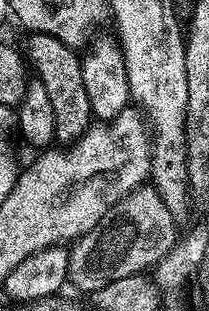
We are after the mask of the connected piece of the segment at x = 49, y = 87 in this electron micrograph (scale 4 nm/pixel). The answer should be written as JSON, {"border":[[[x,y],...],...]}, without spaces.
{"border":[[[40,31],[29,36],[24,58],[29,70],[36,74],[37,82],[44,85],[48,97],[52,101],[52,109],[56,116],[55,140],[63,144],[70,144],[91,124],[92,112],[88,101],[88,92],[84,90],[84,77],[82,76],[82,60],[71,48],[64,45],[56,37]]]}

